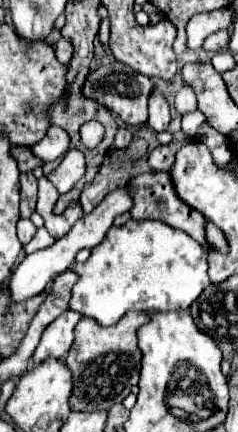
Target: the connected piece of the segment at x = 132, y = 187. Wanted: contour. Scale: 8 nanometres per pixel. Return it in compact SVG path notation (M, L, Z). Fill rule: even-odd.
M149 172L149 174L133 176L127 184L127 192L133 198L133 206L131 206L133 220L161 220L161 222L167 222L169 226L175 226L175 228L199 238L205 244L205 250L211 250L211 248L207 248L207 242L203 238L203 226L205 226L207 220L197 210L191 210L189 206L185 206L185 202L179 202L179 198L175 198L175 190L171 186L171 178L169 178L167 172Z

